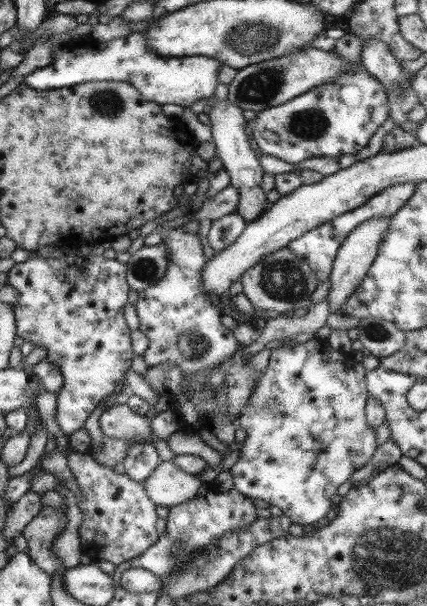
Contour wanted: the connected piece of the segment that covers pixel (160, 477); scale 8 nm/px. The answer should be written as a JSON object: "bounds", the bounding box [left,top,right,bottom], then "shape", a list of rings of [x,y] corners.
{"bounds":[142,460,203,508],"shape":[[[168,460],[160,461],[142,485],[156,506],[170,508],[197,496],[203,483],[197,475],[186,474]]]}

